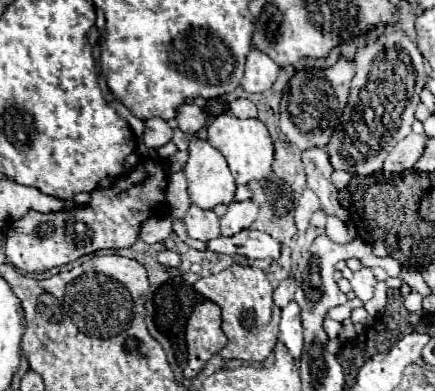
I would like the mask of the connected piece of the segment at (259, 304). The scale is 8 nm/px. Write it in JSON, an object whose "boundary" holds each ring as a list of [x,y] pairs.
{"boundary":[[[233,265],[217,275],[201,277],[195,285],[195,291],[205,299],[217,303],[223,311],[223,325],[229,343],[219,351],[223,359],[243,359],[243,361],[265,361],[273,351],[279,335],[281,309],[273,303],[273,287],[267,275],[255,267]]]}

